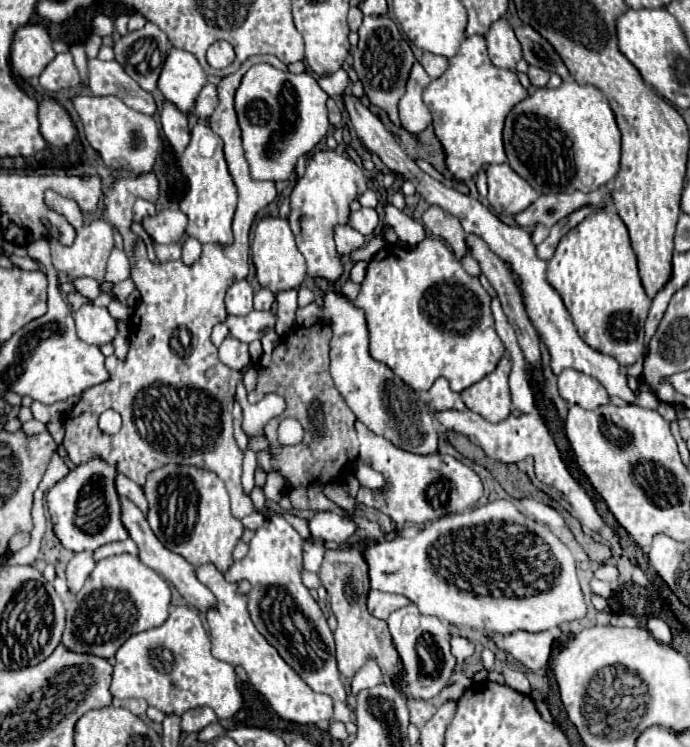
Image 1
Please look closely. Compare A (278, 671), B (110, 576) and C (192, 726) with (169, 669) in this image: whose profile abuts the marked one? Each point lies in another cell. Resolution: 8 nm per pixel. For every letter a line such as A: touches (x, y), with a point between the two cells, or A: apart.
A: touches (211, 645)
B: touches (144, 630)
C: touches (203, 706)

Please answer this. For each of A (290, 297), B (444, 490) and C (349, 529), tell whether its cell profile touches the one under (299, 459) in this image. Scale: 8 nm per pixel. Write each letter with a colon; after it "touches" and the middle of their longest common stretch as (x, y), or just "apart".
A: touches (290, 331)
B: touches (359, 443)
C: touches (331, 510)

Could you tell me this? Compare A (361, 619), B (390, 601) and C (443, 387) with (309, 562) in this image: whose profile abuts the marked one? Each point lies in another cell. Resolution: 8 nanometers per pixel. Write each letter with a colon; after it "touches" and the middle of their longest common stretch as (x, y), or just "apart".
A: touches (322, 561)
B: apart
C: apart

